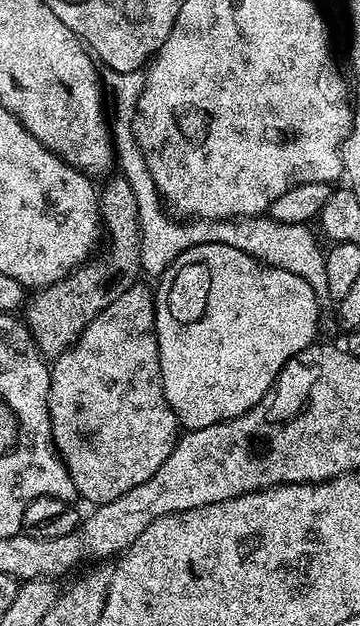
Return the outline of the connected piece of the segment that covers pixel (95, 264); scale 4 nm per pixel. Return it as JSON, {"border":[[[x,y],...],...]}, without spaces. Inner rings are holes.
{"border":[[[120,173],[114,175],[114,179],[106,178],[104,180],[106,183],[100,184],[99,187],[101,221],[103,224],[103,249],[98,250],[96,254],[86,259],[81,266],[75,268],[70,275],[63,277],[58,283],[53,283],[50,287],[40,288],[34,294],[37,296],[34,299],[32,296],[24,304],[24,322],[28,326],[29,334],[32,335],[37,351],[42,356],[56,357],[63,354],[81,336],[83,329],[87,329],[90,321],[95,317],[99,317],[99,313],[103,313],[103,309],[107,309],[107,305],[111,305],[111,301],[115,301],[115,297],[120,297],[123,293],[127,293],[127,289],[138,286],[140,279],[137,278],[142,278],[143,272],[141,270],[141,258],[139,257],[141,230],[137,224],[139,221],[139,205],[135,201],[135,192],[131,190],[131,185],[127,185],[125,176]]]}

